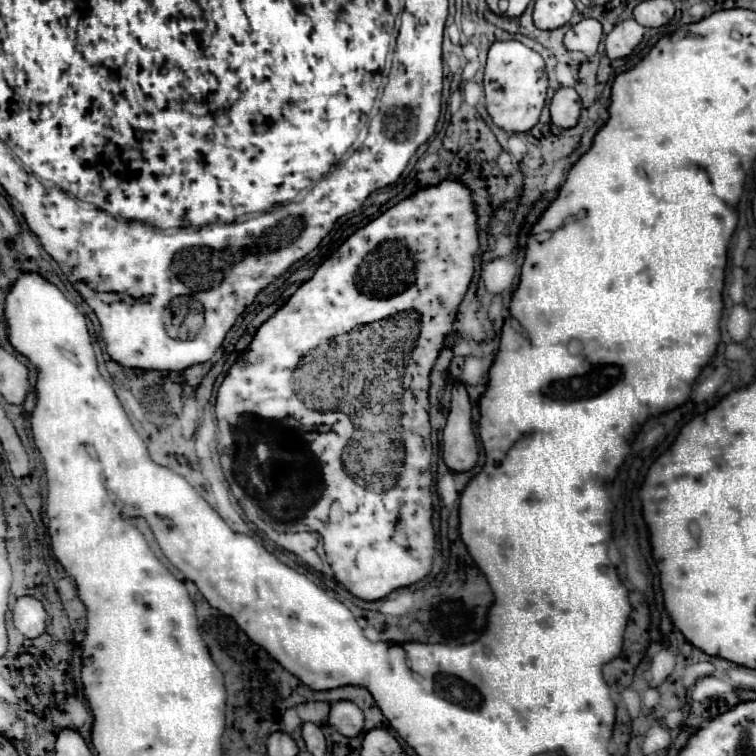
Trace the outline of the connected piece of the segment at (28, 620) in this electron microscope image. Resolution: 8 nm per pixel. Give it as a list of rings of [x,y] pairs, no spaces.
[[[30,595],[20,597],[14,605],[14,625],[28,639],[42,635],[46,627],[46,611],[42,603]]]

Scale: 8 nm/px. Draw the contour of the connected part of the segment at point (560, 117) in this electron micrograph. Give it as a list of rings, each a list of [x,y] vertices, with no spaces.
[[[560,87],[552,99],[552,105],[550,105],[552,123],[556,127],[570,129],[578,123],[580,111],[582,111],[580,95],[572,87]]]

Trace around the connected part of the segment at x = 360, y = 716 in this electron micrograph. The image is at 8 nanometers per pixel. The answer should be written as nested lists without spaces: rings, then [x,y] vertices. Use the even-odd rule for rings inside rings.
[[[336,701],[330,709],[330,725],[346,737],[358,737],[364,729],[364,713],[352,701]]]

